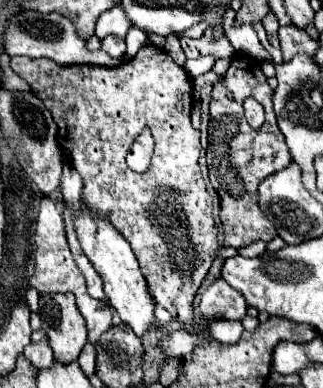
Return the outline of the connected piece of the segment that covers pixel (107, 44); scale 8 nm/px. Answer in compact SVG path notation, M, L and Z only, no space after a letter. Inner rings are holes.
M106 36L102 40L102 50L114 58L122 58L126 54L126 42L120 36Z

